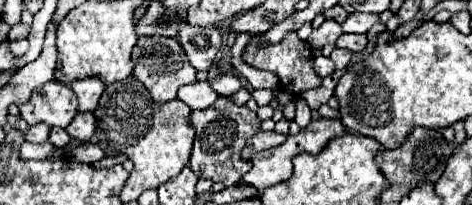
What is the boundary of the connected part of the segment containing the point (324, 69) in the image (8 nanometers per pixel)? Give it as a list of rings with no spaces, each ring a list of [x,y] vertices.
[[[318,55],[318,57],[314,59],[314,71],[316,71],[316,75],[320,75],[320,77],[326,77],[326,75],[334,73],[334,63],[332,63],[332,59],[330,59],[330,57],[324,57],[324,55]]]

